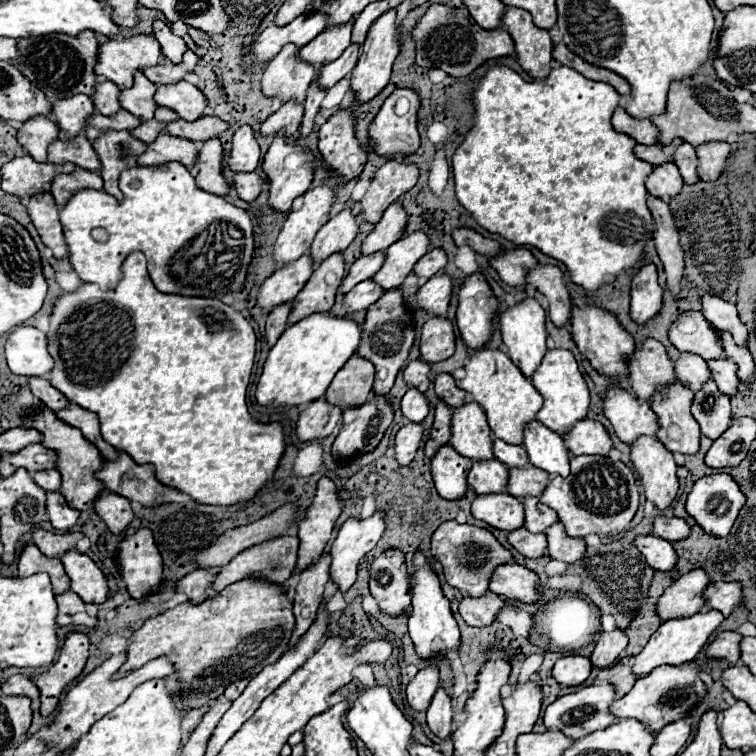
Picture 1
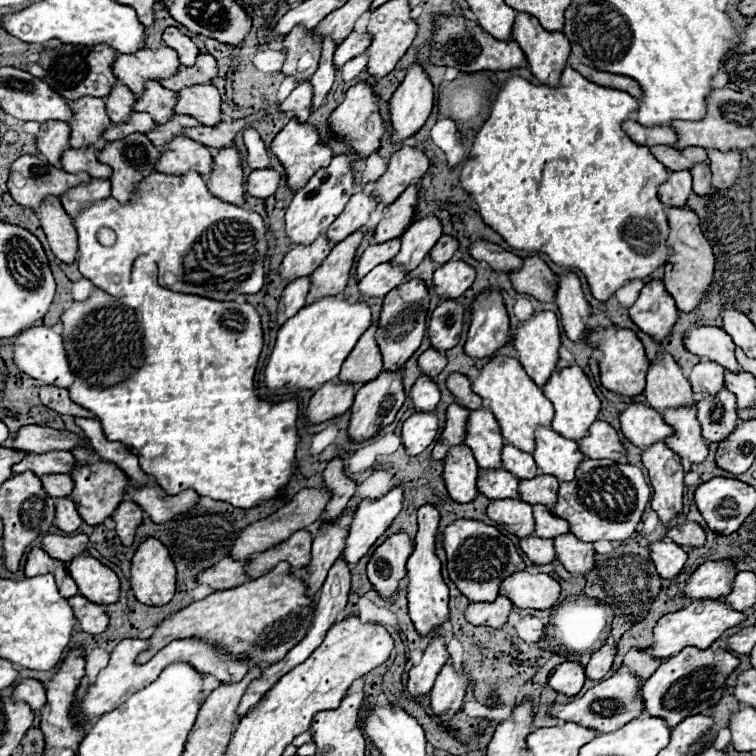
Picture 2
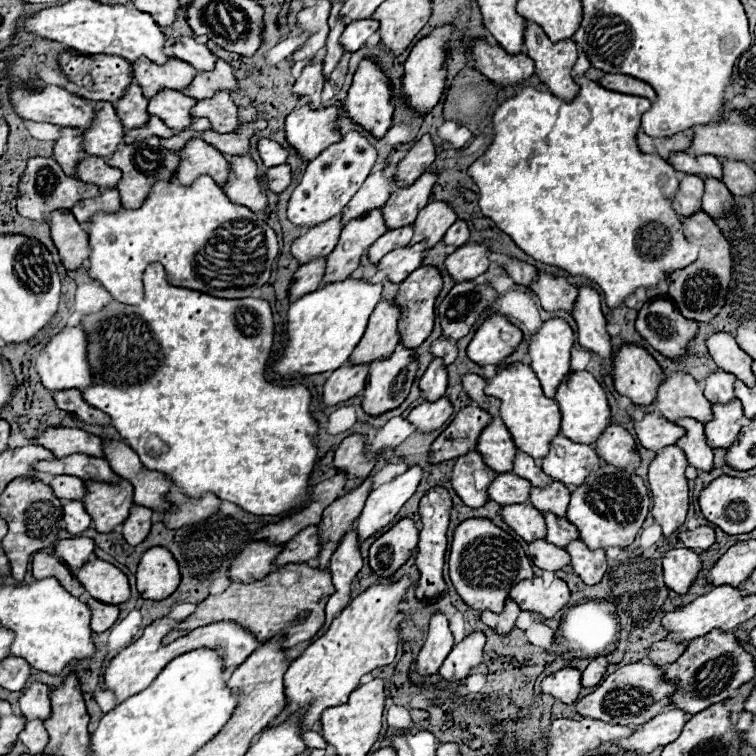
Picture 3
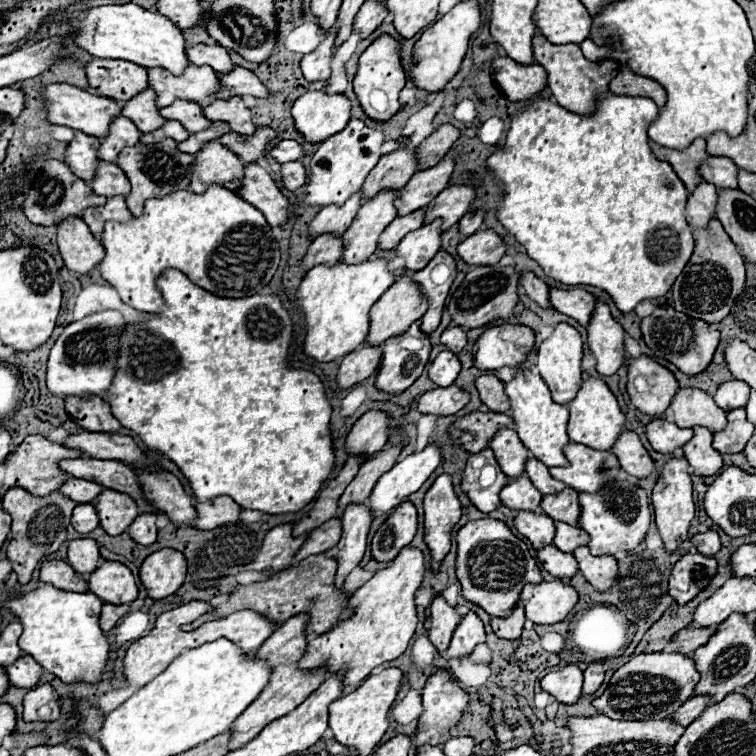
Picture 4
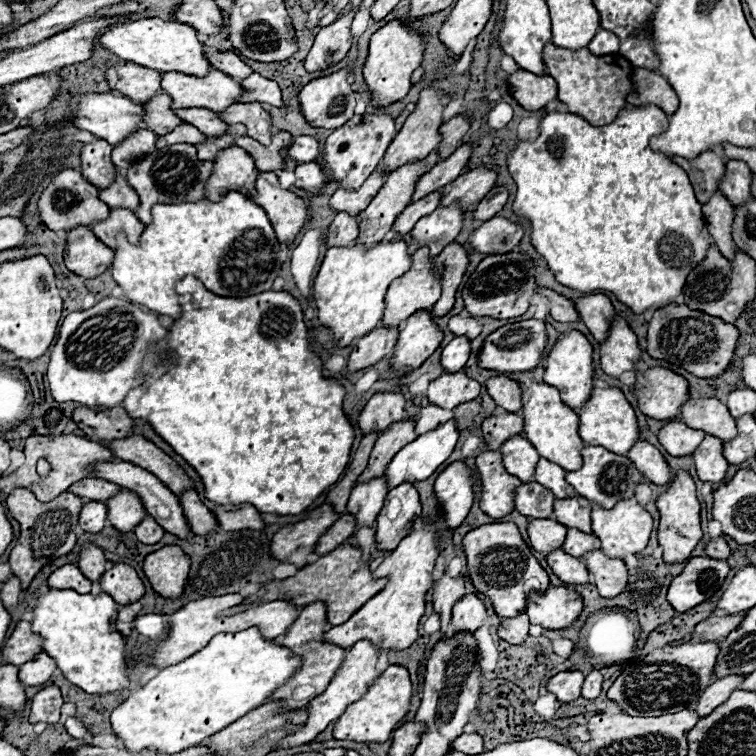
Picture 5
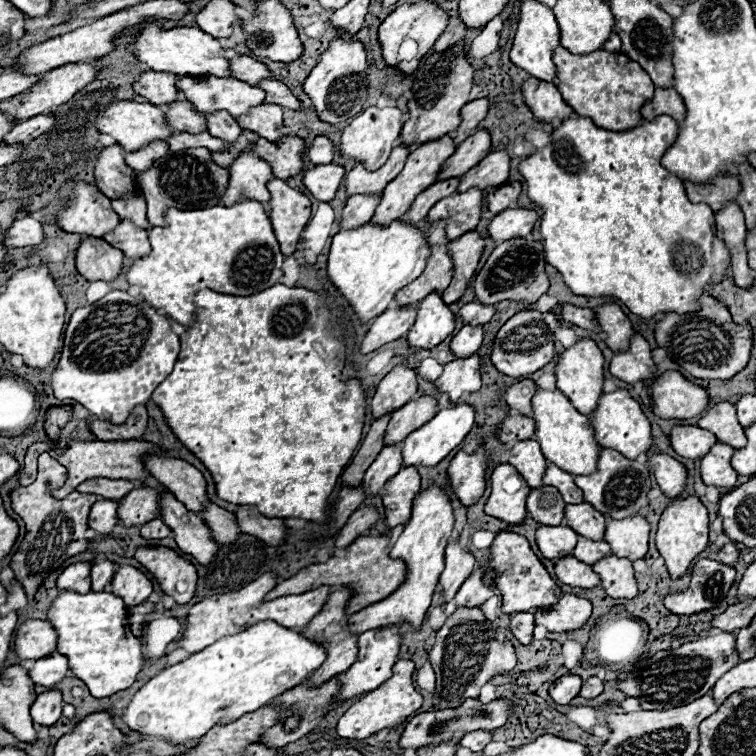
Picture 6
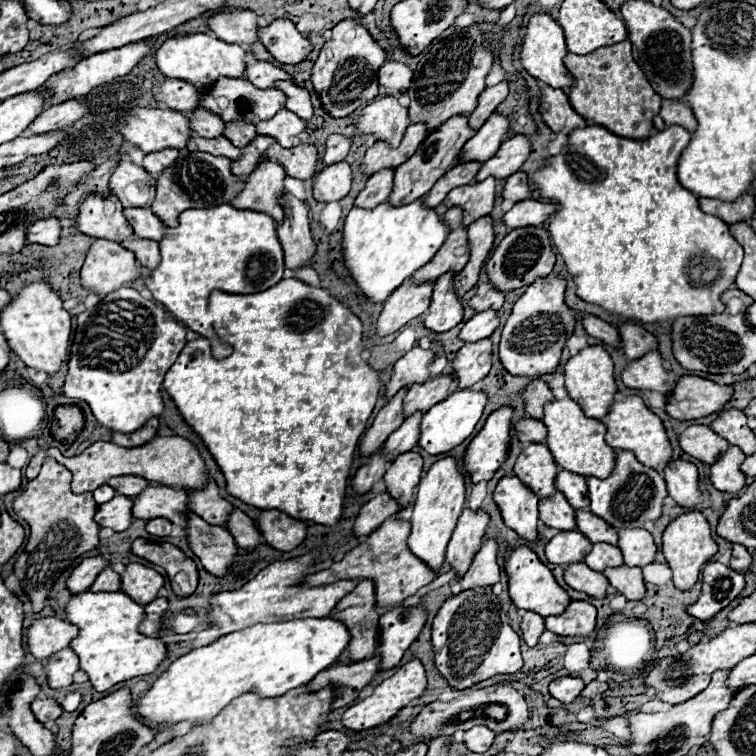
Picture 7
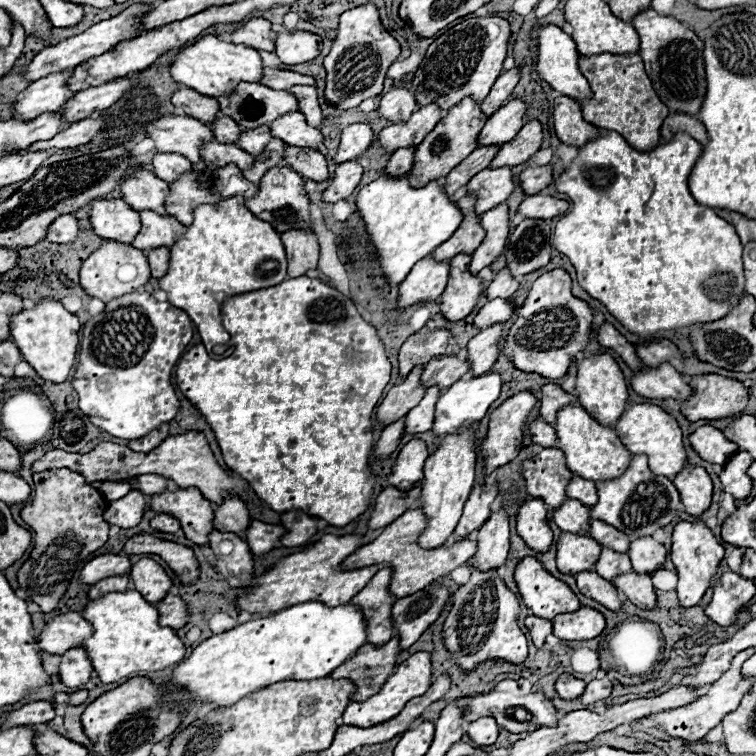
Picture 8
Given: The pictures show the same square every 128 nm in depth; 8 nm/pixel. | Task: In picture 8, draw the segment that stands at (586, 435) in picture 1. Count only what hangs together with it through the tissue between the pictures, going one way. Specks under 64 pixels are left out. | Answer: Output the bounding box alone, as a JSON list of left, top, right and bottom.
[674,464,712,516]

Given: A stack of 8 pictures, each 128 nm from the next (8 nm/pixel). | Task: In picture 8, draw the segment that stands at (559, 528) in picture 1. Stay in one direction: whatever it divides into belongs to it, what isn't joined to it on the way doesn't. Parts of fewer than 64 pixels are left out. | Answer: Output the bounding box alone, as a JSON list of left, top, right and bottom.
[614,572,656,610]

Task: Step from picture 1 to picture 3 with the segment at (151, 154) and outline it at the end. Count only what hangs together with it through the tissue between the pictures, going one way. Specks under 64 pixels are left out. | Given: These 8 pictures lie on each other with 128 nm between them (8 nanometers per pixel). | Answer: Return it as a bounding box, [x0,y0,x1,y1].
[176,138,230,186]

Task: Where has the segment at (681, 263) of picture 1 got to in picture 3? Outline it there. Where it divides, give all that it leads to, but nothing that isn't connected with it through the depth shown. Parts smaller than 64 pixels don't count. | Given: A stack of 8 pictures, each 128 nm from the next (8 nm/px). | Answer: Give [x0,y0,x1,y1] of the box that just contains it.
[668,212,732,322]

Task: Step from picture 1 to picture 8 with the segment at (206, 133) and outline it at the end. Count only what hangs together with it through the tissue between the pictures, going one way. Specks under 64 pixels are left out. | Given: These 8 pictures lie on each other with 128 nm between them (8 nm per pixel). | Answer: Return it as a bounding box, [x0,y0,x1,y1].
[286,148,330,182]

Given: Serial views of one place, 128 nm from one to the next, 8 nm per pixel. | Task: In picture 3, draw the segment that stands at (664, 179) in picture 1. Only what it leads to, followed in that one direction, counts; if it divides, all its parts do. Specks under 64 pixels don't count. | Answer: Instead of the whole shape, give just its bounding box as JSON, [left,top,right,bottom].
[674,174,704,216]

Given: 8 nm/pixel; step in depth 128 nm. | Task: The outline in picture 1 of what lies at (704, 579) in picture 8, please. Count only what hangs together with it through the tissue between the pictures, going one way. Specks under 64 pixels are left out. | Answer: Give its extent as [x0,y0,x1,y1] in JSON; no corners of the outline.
[632,436,678,510]

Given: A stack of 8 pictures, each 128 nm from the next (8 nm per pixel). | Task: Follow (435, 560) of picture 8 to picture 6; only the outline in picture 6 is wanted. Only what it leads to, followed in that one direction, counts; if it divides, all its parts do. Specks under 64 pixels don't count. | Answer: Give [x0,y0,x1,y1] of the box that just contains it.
[270,534,406,612]

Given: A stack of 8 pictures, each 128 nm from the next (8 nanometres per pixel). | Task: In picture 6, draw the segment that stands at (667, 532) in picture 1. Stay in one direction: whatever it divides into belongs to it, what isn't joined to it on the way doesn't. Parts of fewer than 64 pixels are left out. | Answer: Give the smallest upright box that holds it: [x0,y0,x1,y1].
[718,542,738,564]

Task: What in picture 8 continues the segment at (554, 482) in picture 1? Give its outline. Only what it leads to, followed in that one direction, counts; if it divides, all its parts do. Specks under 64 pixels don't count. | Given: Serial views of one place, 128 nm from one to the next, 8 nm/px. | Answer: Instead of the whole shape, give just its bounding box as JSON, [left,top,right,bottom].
[628,536,668,574]

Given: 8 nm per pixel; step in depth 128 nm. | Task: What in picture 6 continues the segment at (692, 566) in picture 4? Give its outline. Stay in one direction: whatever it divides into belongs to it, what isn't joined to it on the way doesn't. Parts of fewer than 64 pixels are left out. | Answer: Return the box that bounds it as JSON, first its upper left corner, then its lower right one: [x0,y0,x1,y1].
[664,560,736,616]

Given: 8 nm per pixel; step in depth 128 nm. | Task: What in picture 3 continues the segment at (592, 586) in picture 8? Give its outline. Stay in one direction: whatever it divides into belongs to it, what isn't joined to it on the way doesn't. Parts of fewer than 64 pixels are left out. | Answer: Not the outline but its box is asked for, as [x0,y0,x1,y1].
[530,540,570,572]

